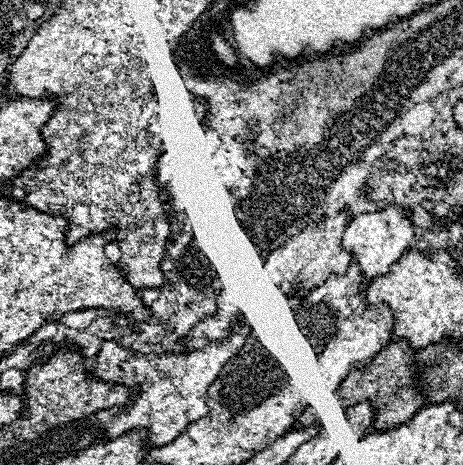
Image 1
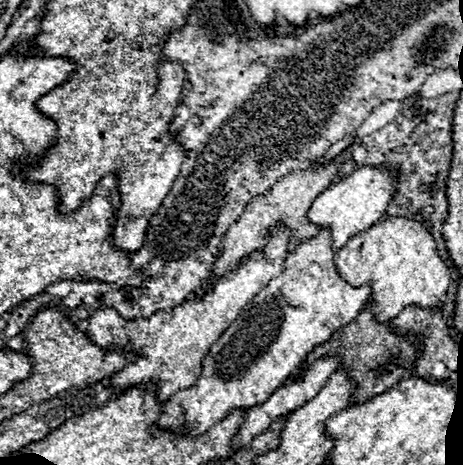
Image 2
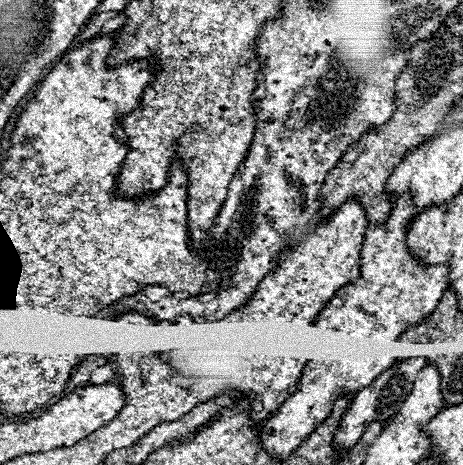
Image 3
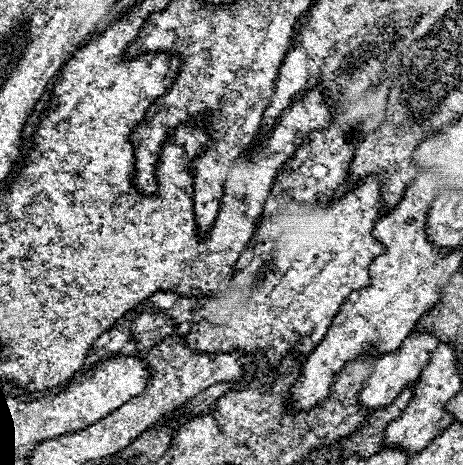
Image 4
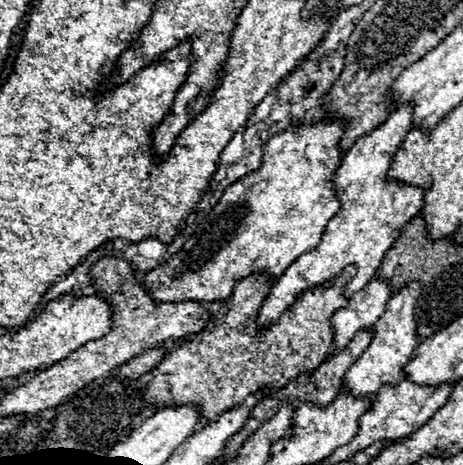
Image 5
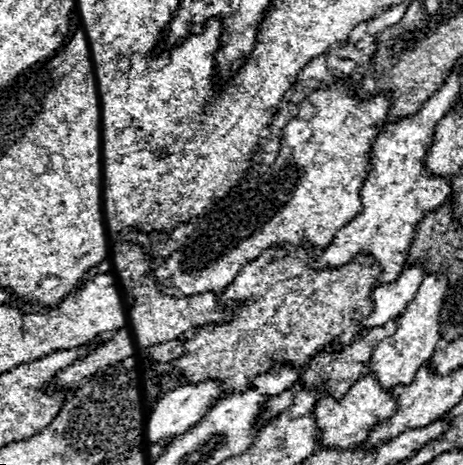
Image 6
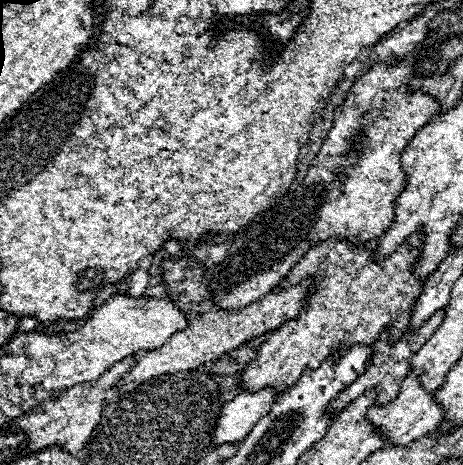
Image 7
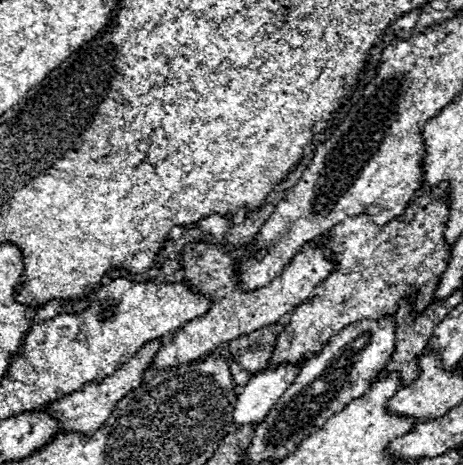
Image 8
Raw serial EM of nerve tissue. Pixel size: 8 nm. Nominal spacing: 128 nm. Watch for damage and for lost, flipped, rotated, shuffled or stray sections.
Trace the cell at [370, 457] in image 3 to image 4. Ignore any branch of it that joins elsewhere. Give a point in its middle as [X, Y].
[425, 418]

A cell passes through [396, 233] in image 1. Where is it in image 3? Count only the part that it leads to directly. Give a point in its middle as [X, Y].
[435, 172]

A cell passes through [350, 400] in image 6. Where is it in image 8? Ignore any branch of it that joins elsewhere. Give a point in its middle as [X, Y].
[430, 397]

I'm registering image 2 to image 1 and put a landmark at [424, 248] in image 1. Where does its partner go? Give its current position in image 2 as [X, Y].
[381, 239]

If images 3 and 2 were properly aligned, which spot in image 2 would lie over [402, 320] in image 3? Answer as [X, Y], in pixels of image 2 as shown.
[337, 309]

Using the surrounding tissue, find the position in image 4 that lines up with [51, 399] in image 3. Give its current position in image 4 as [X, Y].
[52, 387]

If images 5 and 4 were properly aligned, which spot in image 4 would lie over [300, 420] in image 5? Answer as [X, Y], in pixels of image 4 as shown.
[366, 455]

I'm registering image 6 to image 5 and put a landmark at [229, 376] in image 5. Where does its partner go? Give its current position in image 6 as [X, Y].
[221, 380]

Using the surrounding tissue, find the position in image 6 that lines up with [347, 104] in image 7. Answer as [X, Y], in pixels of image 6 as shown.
[327, 82]

